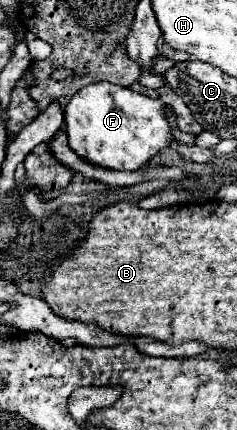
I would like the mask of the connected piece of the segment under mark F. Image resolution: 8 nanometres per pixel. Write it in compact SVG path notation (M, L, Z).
M96 82L78 90L66 104L64 124L68 144L80 158L116 170L140 168L150 156L168 148L175 140L164 116L162 100L110 82Z

